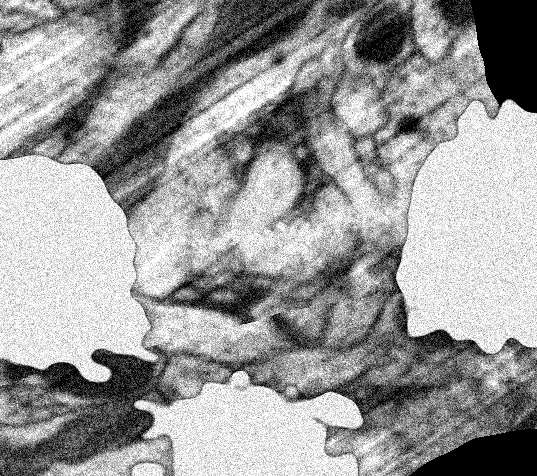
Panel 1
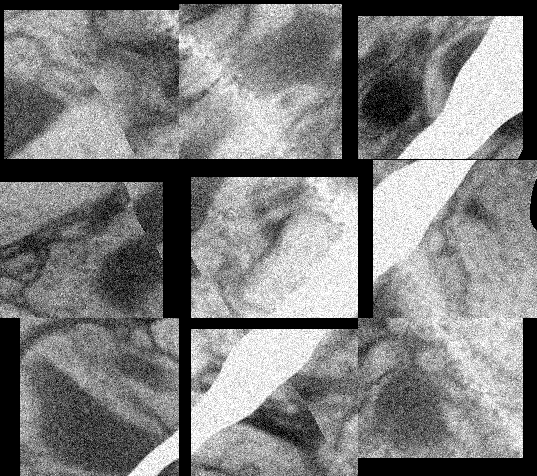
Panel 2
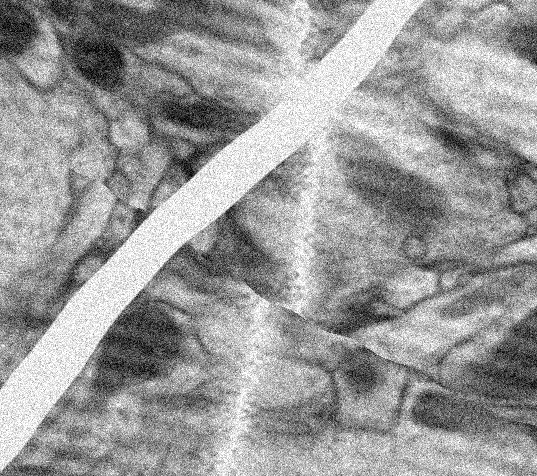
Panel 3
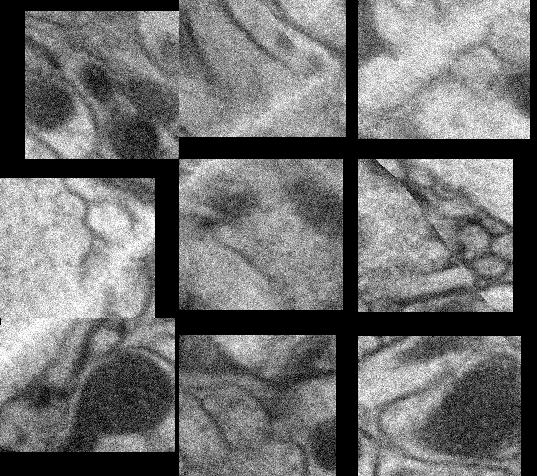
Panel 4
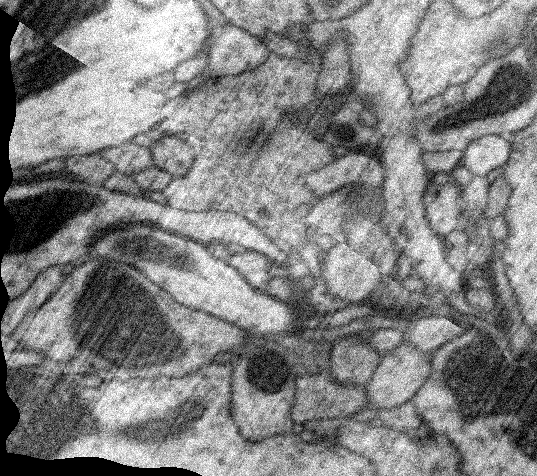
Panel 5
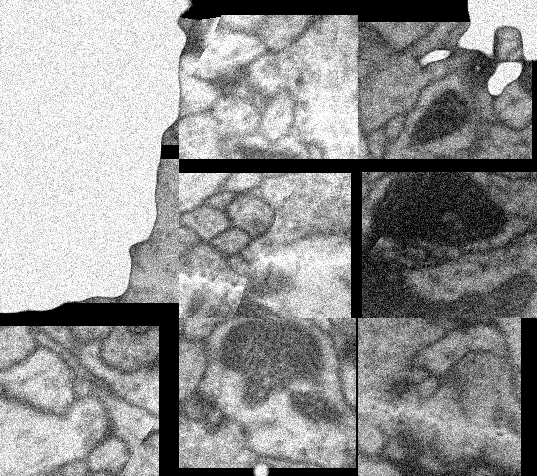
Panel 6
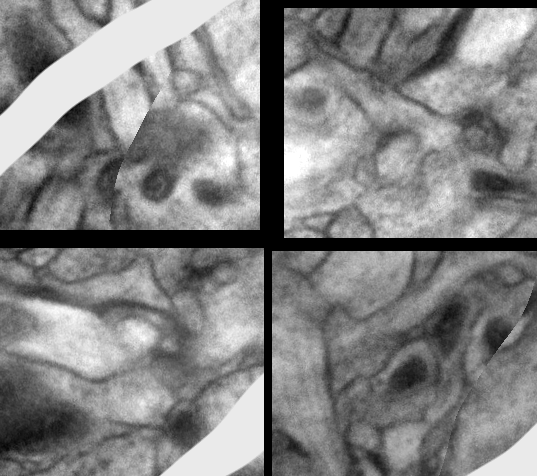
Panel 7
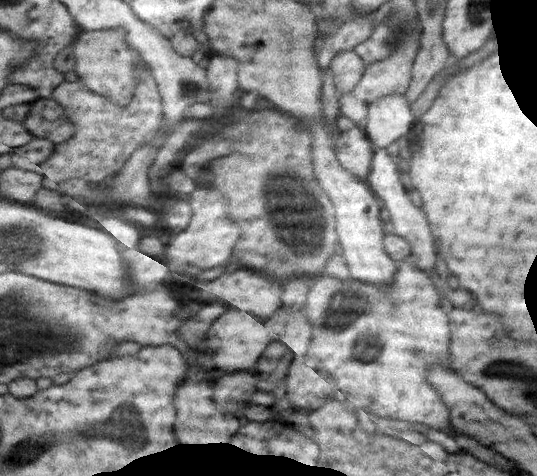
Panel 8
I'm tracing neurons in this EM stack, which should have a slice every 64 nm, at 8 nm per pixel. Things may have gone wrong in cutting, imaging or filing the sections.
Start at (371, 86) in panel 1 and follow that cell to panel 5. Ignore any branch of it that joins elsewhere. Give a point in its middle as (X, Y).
(486, 155)

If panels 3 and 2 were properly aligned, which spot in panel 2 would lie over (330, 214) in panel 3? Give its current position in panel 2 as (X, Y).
(218, 247)

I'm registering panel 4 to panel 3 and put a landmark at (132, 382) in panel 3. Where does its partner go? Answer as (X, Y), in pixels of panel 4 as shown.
(116, 431)

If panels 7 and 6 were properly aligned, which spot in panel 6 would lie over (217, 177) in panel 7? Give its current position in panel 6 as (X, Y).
(315, 391)

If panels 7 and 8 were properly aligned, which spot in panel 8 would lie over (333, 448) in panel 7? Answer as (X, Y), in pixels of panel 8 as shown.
(323, 120)

